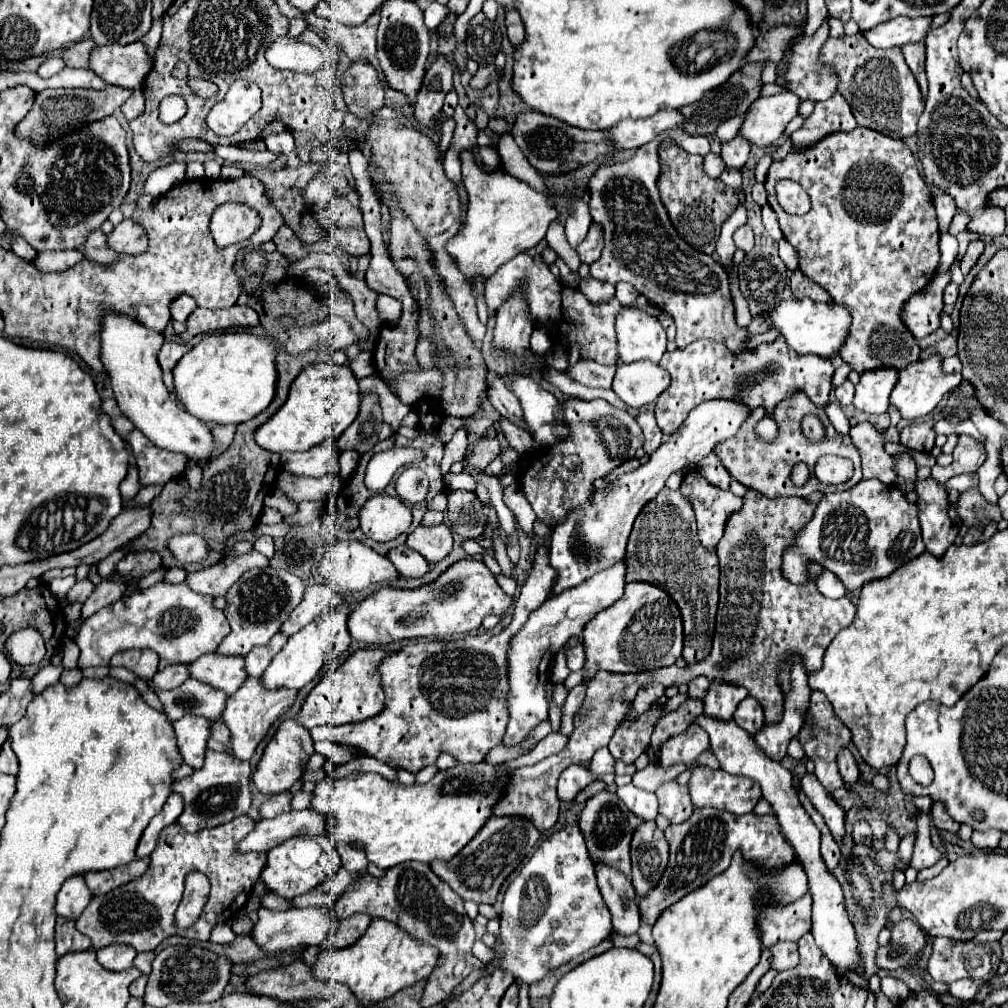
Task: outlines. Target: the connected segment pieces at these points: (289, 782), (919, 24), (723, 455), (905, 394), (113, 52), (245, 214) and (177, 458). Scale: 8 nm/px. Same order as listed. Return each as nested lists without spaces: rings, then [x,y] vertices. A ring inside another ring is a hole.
[[[285,720],[279,726],[273,740],[267,744],[261,762],[257,764],[257,768],[253,772],[253,784],[257,786],[257,790],[261,794],[267,794],[267,796],[289,790],[301,778],[311,754],[313,754],[313,738],[311,738],[311,734],[303,726],[299,726],[295,720]]]
[[[899,16],[863,34],[875,48],[893,48],[893,46],[903,46],[907,42],[917,44],[925,42],[927,32],[931,30],[931,22],[933,16],[919,16],[919,18]]]
[[[801,390],[793,392],[791,396],[787,396],[785,400],[781,400],[775,410],[773,410],[773,416],[775,420],[779,422],[779,436],[775,442],[761,442],[757,436],[755,436],[755,424],[759,418],[763,418],[765,410],[763,408],[757,408],[747,420],[745,420],[745,426],[741,426],[741,430],[733,436],[733,438],[727,438],[723,442],[719,442],[715,446],[715,454],[719,458],[719,462],[727,468],[727,472],[739,480],[743,486],[747,488],[753,488],[761,494],[765,494],[767,498],[781,498],[781,496],[809,496],[811,492],[815,490],[823,490],[825,494],[829,492],[837,492],[837,490],[847,490],[851,486],[855,486],[859,480],[861,480],[861,460],[859,460],[859,454],[857,450],[853,448],[849,436],[841,436],[829,422],[825,410],[817,404],[813,404]],[[807,414],[813,414],[817,416],[823,426],[825,426],[825,438],[821,442],[811,442],[805,434],[803,434],[803,428],[801,428],[801,420],[807,416]],[[825,454],[837,454],[837,456],[845,456],[849,460],[853,460],[855,464],[855,472],[853,472],[853,478],[847,480],[845,484],[823,484],[817,480],[815,476],[815,464],[821,456]],[[797,462],[805,462],[811,470],[811,476],[809,476],[809,482],[805,486],[793,486],[789,476],[791,476],[791,468],[797,464]]]
[[[931,354],[925,360],[911,362],[907,368],[903,368],[899,372],[897,386],[893,388],[893,394],[891,394],[891,404],[895,404],[899,408],[899,412],[905,420],[917,420],[921,416],[927,416],[939,404],[939,400],[949,390],[953,390],[961,380],[961,373],[943,374],[943,358],[939,354]]]
[[[139,40],[127,46],[97,46],[91,58],[91,70],[107,84],[121,88],[139,88],[151,68],[151,54]]]
[[[223,204],[211,216],[211,236],[221,248],[251,238],[259,226],[261,216],[247,204]]]
[[[137,428],[127,436],[127,442],[135,454],[135,462],[139,466],[139,480],[143,486],[169,482],[169,480],[183,474],[185,464],[187,464],[185,454],[157,448]]]

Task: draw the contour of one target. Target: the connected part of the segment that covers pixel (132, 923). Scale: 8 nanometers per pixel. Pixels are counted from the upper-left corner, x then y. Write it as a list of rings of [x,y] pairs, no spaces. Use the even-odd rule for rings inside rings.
[[[249,816],[235,818],[233,822],[215,828],[203,828],[193,834],[181,830],[177,822],[163,828],[159,834],[159,844],[151,854],[149,870],[141,878],[123,884],[109,894],[93,896],[89,906],[75,920],[77,930],[91,938],[93,950],[101,950],[109,944],[129,944],[137,952],[145,952],[155,950],[163,938],[173,934],[207,942],[213,926],[219,920],[231,920],[237,914],[239,908],[235,900],[243,900],[245,904],[245,898],[249,898],[249,892],[265,866],[265,852],[237,852],[235,848],[253,828],[255,820]],[[191,870],[197,870],[209,878],[211,894],[199,920],[189,928],[177,928],[175,910],[183,892],[183,880]]]

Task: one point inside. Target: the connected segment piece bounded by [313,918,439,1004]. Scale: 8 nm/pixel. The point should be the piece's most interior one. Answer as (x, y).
(385, 959)

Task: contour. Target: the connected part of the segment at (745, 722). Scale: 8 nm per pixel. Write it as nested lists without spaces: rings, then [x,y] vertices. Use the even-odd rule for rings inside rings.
[[[747,696],[739,706],[737,706],[737,712],[735,712],[735,722],[745,728],[749,734],[753,734],[753,730],[757,730],[757,726],[761,726],[761,722],[765,722],[763,718],[763,710],[759,706],[759,702],[753,698],[753,696]]]

